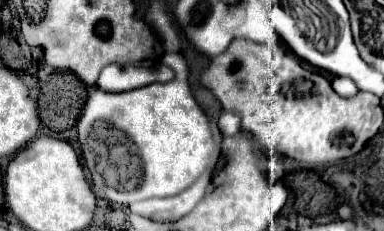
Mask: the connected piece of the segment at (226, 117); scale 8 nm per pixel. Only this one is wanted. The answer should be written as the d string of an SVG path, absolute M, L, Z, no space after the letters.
M223 111L219 117L219 129L225 137L233 137L235 133L239 133L239 117L231 111Z

